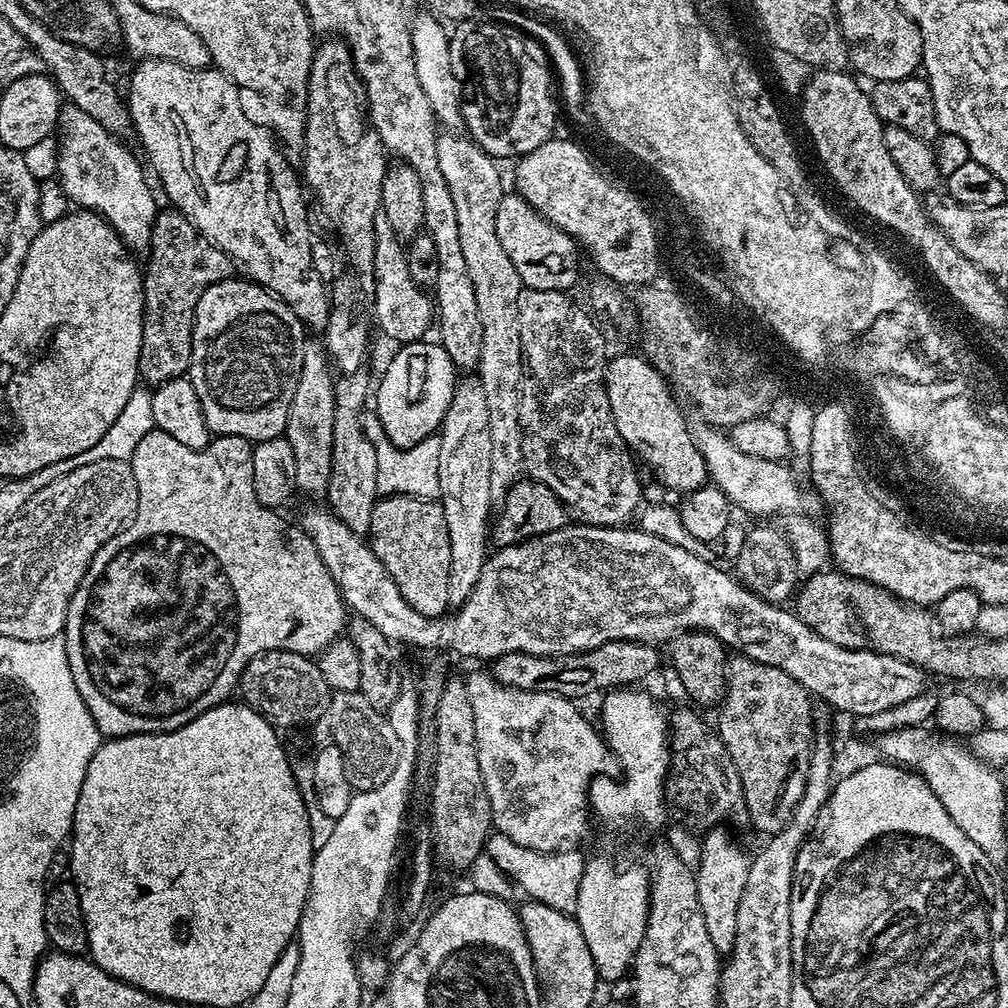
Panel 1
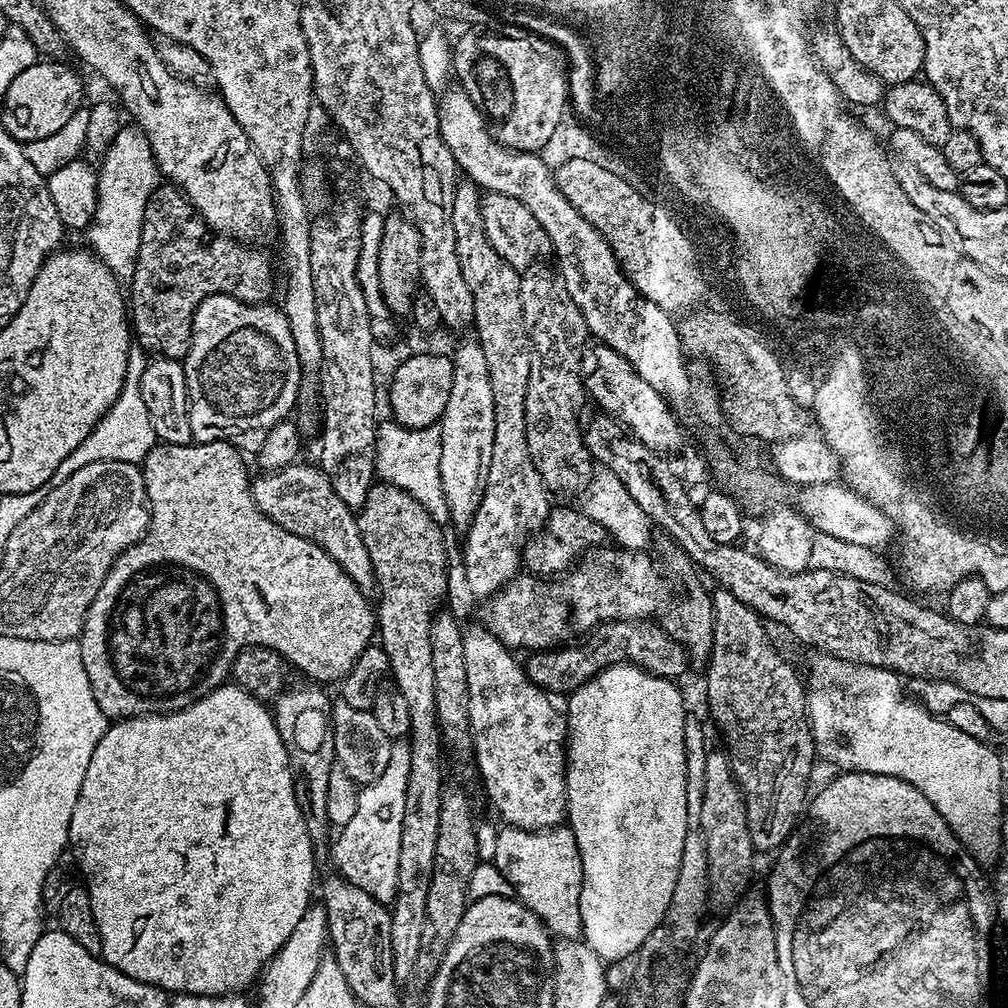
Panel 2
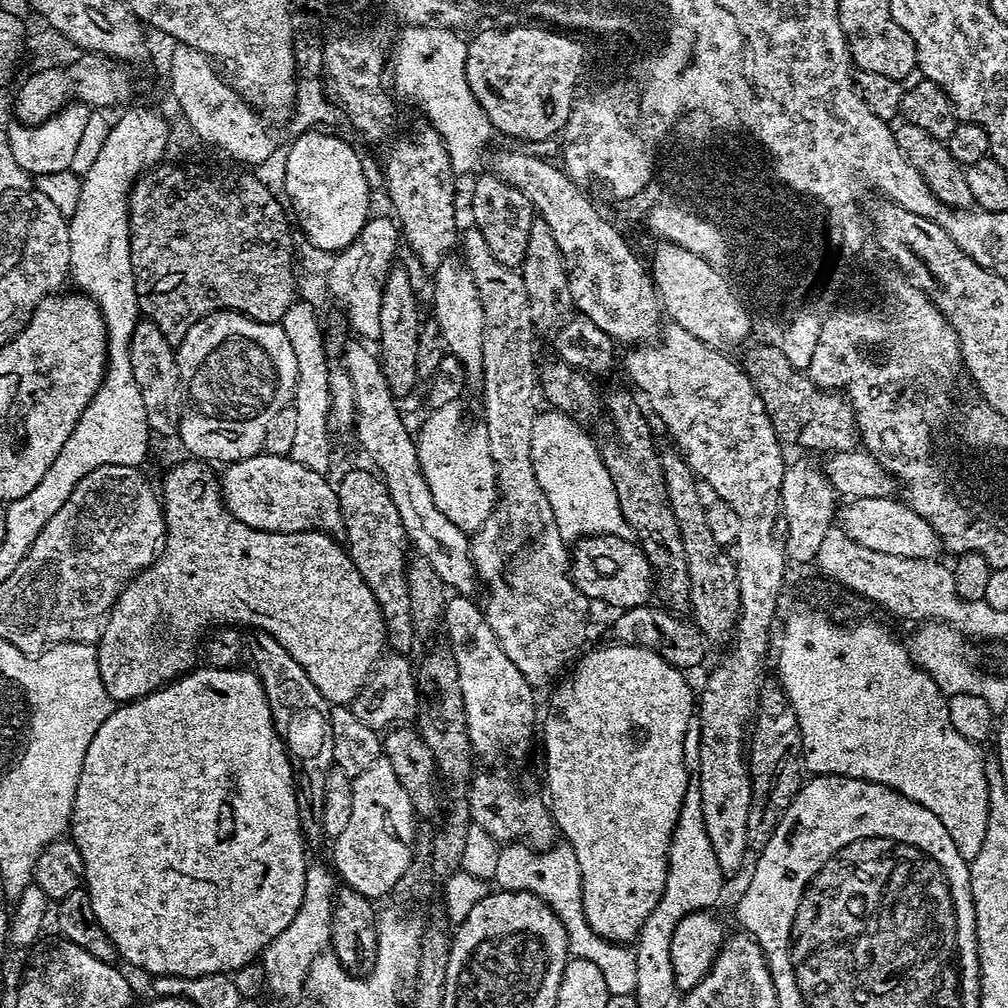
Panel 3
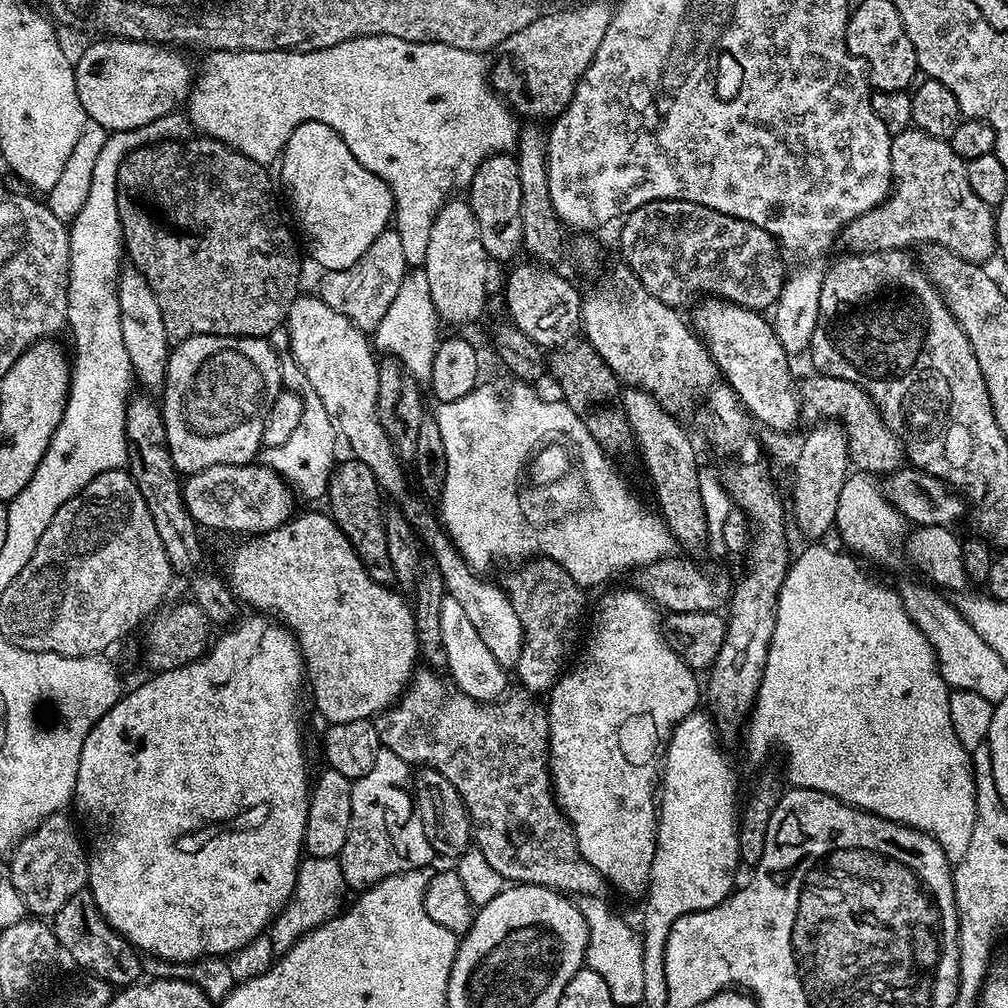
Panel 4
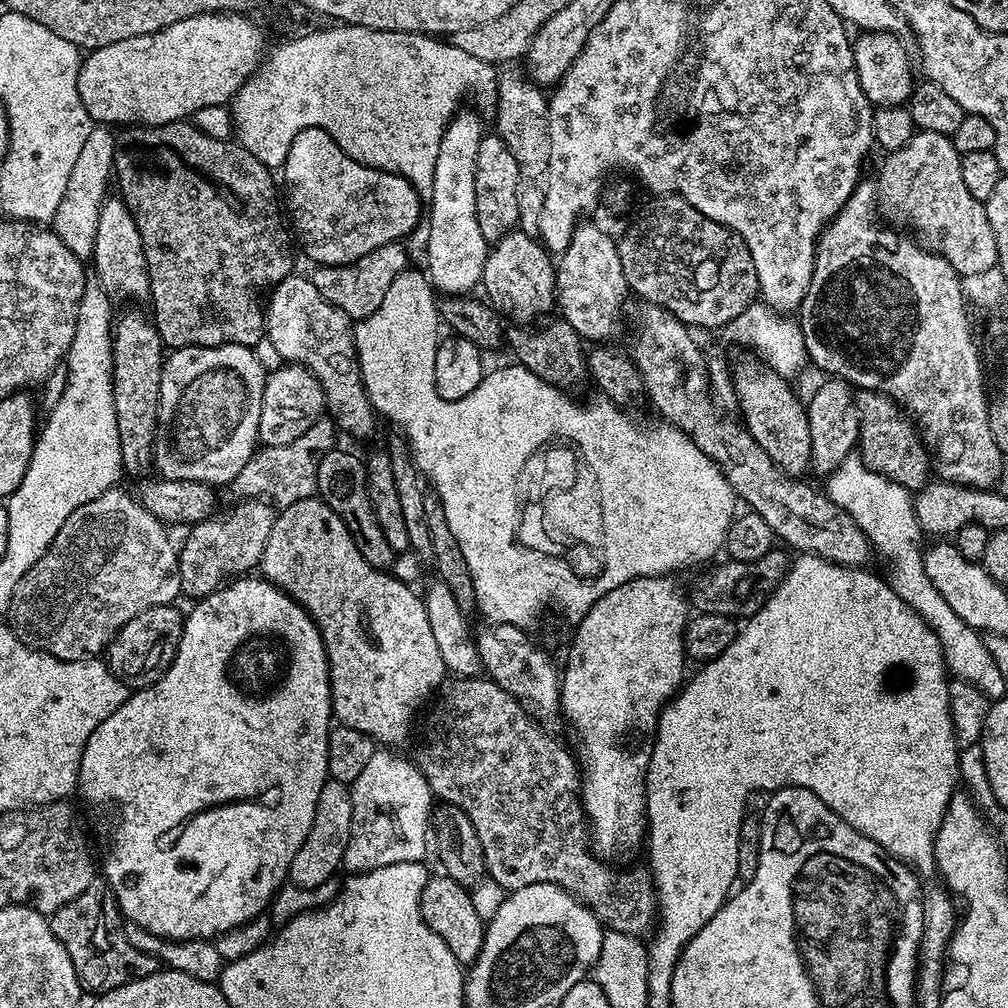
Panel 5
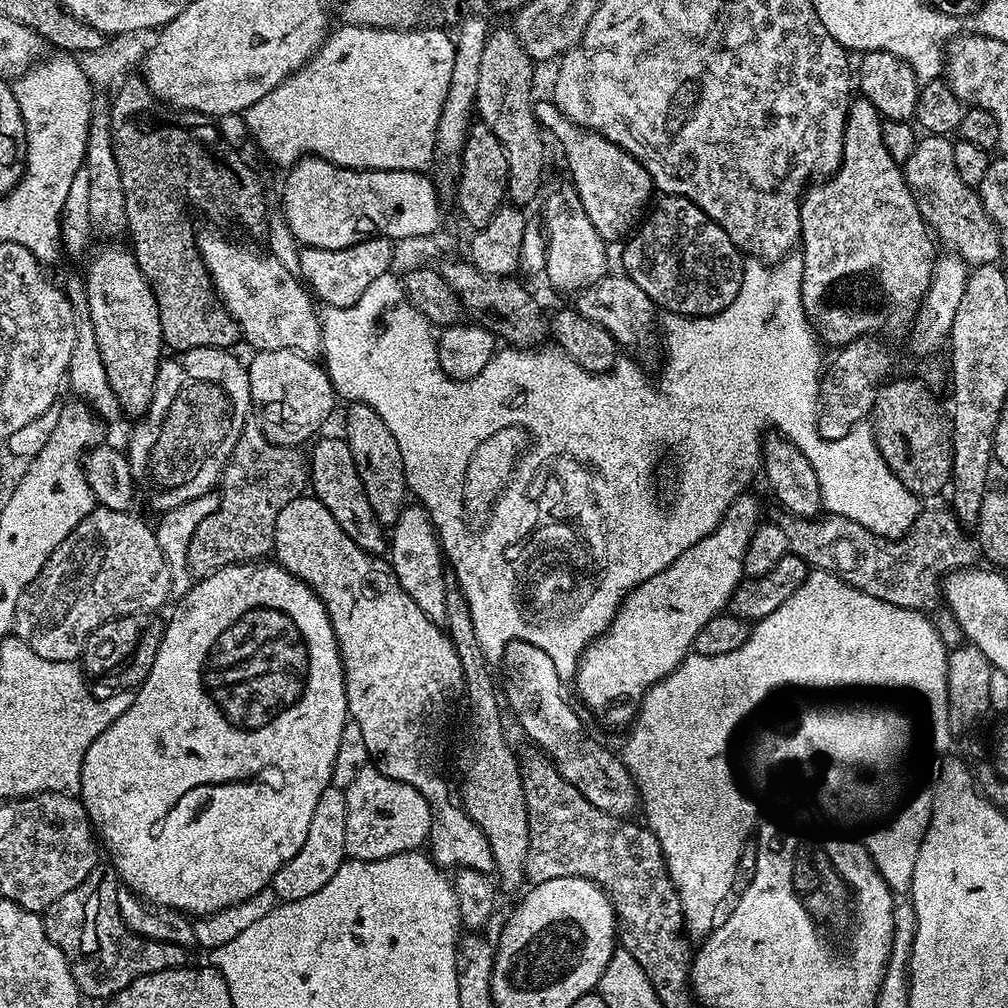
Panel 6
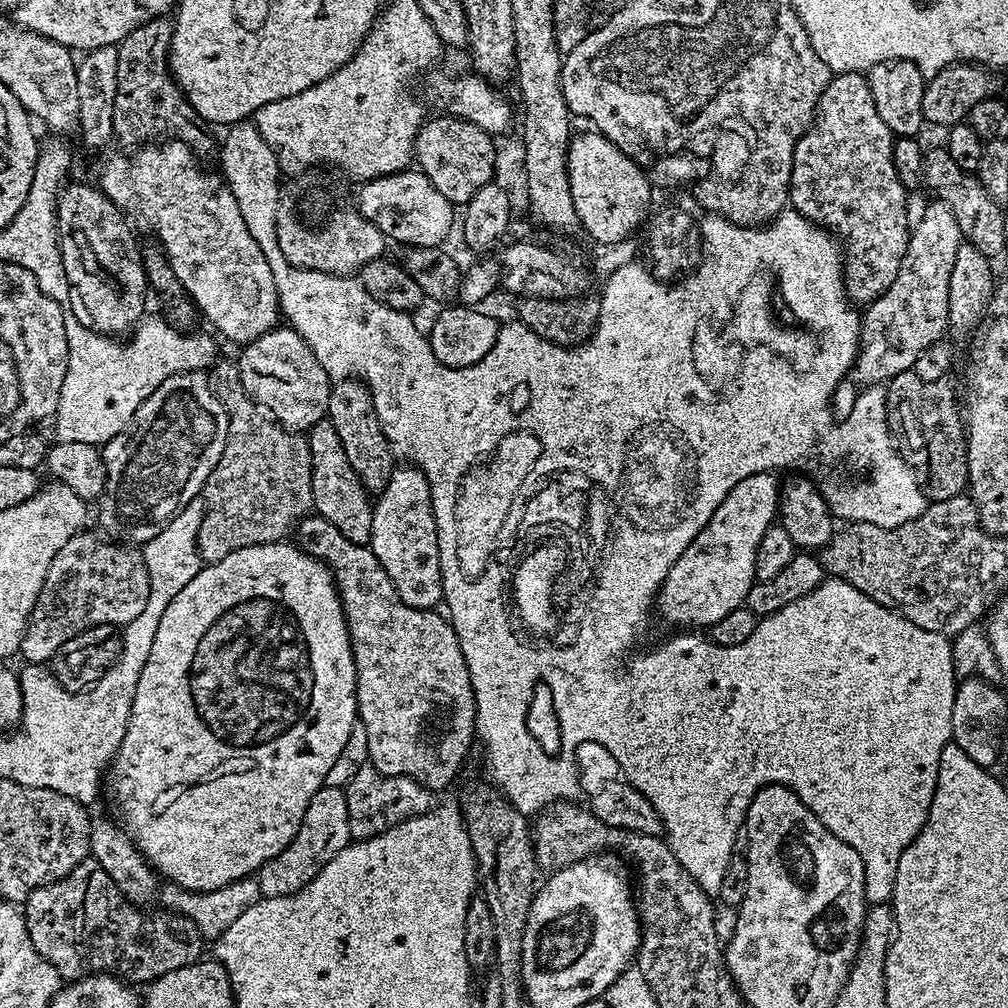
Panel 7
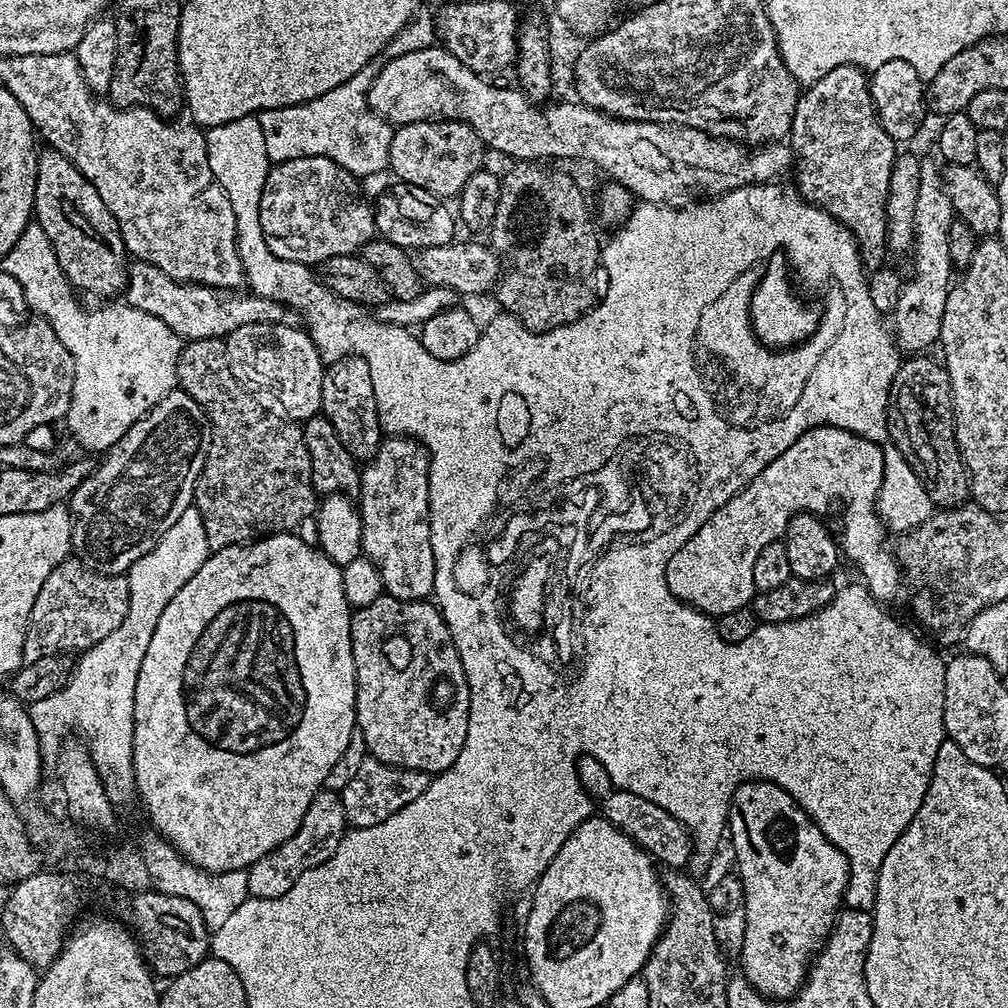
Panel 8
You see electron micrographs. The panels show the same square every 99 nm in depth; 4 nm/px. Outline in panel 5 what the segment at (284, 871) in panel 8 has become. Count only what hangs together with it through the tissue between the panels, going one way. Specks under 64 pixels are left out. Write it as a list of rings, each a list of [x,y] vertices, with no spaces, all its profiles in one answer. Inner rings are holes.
[[[329,778],[322,786],[322,794],[318,794],[318,806],[314,810],[314,822],[306,834],[306,842],[302,842],[298,854],[294,854],[290,862],[288,880],[303,888],[313,888],[335,877],[336,867],[339,869],[344,863],[351,825],[352,793],[349,785]]]

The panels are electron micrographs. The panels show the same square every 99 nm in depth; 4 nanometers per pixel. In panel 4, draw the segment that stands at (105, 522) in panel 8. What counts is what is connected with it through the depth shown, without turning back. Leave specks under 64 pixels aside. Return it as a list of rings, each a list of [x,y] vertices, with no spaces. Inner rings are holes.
[[[191,336],[179,341],[171,349],[168,357],[168,370],[162,389],[166,442],[176,471],[180,474],[191,474],[219,464],[247,464],[255,461],[262,448],[260,439],[262,438],[262,426],[266,422],[266,414],[270,410],[270,406],[274,406],[274,398],[278,398],[281,390],[280,357],[267,339],[259,336]]]

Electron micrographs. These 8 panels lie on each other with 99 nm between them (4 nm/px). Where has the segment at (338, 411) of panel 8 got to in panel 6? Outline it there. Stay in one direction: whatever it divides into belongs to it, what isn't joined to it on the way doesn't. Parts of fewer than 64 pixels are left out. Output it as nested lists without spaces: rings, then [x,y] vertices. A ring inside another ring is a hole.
[[[355,402],[347,405],[348,409],[344,412],[344,432],[343,435],[350,446],[350,454],[354,454],[354,466],[358,470],[358,478],[362,478],[362,490],[366,490],[366,498],[370,501],[370,506],[374,509],[374,514],[378,522],[385,526],[396,523],[398,514],[406,506],[406,499],[409,495],[406,474],[402,466],[402,450],[398,450],[398,442],[394,434],[390,434],[390,426],[378,418],[378,414],[369,404],[358,404]]]

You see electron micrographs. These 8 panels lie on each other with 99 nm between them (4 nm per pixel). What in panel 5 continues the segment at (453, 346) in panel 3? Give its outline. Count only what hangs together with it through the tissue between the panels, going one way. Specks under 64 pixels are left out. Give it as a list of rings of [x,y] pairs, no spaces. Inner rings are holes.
[[[462,108],[453,113],[439,143],[434,182],[428,197],[430,212],[426,214],[426,228],[430,234],[426,274],[431,285],[443,295],[467,295],[483,281],[490,244],[478,224],[477,195],[474,194],[478,146],[483,135],[479,116]]]

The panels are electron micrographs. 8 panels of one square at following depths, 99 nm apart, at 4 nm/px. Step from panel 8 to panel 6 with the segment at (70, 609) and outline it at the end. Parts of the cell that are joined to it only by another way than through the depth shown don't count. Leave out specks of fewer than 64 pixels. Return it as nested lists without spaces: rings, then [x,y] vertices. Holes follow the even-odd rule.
[[[96,506],[90,515],[82,518],[78,526],[50,554],[46,566],[18,594],[18,606],[14,606],[14,635],[34,654],[51,660],[75,661],[84,651],[88,636],[98,626],[110,622],[119,616],[152,614],[170,600],[172,593],[172,571],[168,568],[162,550],[158,550],[158,538],[153,525],[139,520],[132,512],[119,512]]]

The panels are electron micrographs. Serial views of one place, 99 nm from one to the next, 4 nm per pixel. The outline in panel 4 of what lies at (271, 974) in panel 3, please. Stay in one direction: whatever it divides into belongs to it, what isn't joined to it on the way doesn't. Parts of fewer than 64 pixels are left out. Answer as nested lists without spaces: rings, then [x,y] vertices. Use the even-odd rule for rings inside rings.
[[[308,856],[301,859],[300,867],[296,869],[296,881],[290,898],[284,904],[284,909],[277,914],[270,925],[272,937],[272,951],[276,954],[289,952],[296,945],[300,937],[307,932],[313,932],[328,920],[340,915],[345,907],[344,892],[349,891],[347,882],[344,881],[342,866],[337,857],[318,858]]]

